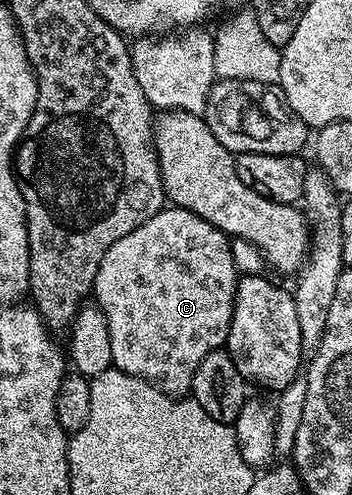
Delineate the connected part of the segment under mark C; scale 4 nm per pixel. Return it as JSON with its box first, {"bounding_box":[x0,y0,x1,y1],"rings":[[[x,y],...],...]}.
{"bounding_box":[91,206,238,398],"rings":[[[165,206],[154,218],[130,230],[126,238],[118,238],[106,250],[92,283],[91,295],[109,328],[111,367],[131,376],[141,376],[173,398],[184,398],[191,393],[192,375],[202,358],[221,351],[227,342],[238,279],[229,243],[229,237],[210,222],[198,218],[198,214]]]}

